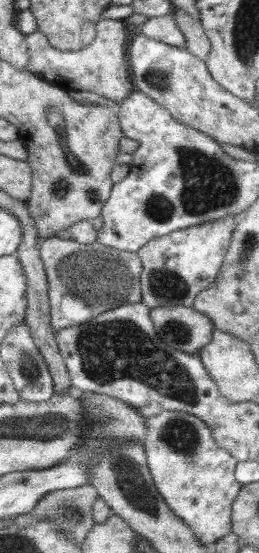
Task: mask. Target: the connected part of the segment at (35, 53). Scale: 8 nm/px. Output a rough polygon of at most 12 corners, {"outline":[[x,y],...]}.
{"outline":[[101,19],[91,44],[24,37],[28,70],[67,91],[122,101],[135,90],[125,21]]}

